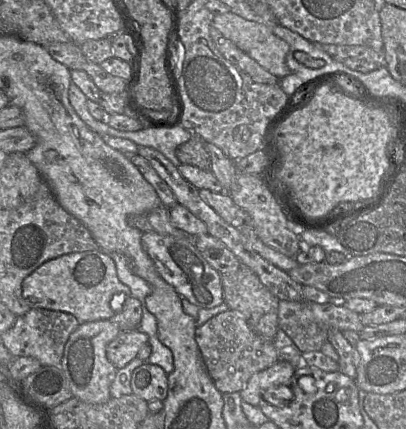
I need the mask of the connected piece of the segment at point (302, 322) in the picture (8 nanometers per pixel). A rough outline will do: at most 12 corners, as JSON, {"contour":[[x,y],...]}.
{"contour":[[280,300],[278,325],[302,353],[321,351],[330,329],[358,333],[345,306]]}

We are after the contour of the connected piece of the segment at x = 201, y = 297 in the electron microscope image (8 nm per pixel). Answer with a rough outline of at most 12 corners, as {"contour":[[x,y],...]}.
{"contour":[[188,240],[141,243],[160,276],[199,308],[224,302],[221,274]]}

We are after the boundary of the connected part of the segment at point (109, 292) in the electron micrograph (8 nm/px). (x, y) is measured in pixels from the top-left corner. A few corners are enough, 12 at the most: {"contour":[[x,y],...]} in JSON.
{"contour":[[99,248],[48,260],[22,282],[30,308],[110,320],[131,291]]}

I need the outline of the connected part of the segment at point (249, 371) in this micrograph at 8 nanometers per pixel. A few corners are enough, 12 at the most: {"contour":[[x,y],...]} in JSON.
{"contour":[[227,309],[195,340],[221,393],[278,361],[273,340]]}

